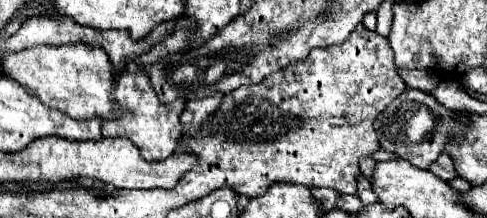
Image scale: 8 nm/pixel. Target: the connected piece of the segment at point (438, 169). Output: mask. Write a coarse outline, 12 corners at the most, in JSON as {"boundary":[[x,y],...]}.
{"boundary":[[447,153],[429,165],[429,171],[443,181],[457,177]]}

